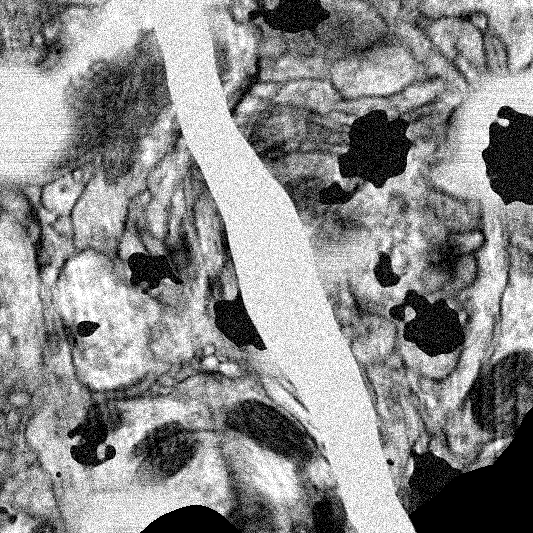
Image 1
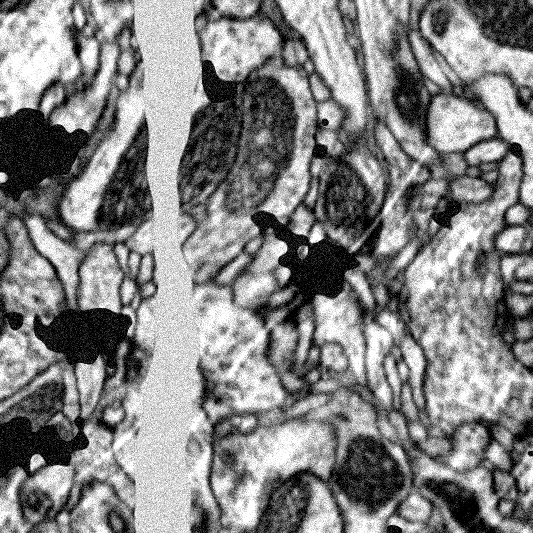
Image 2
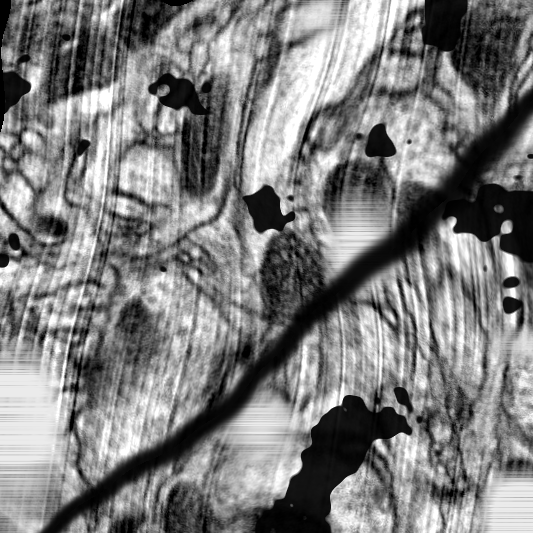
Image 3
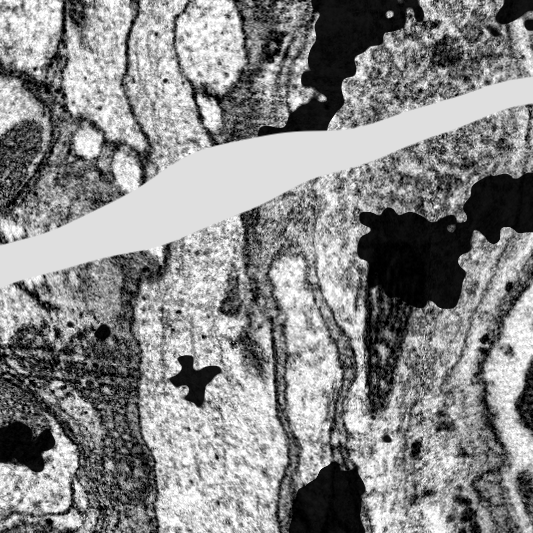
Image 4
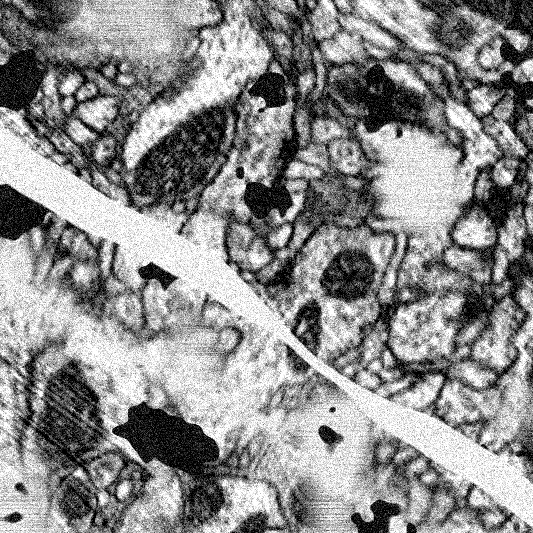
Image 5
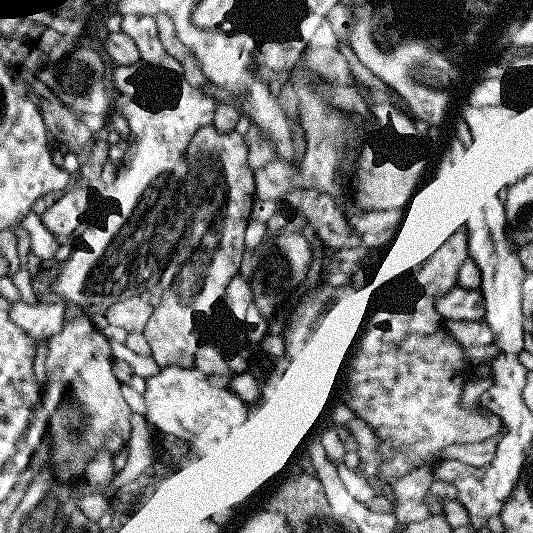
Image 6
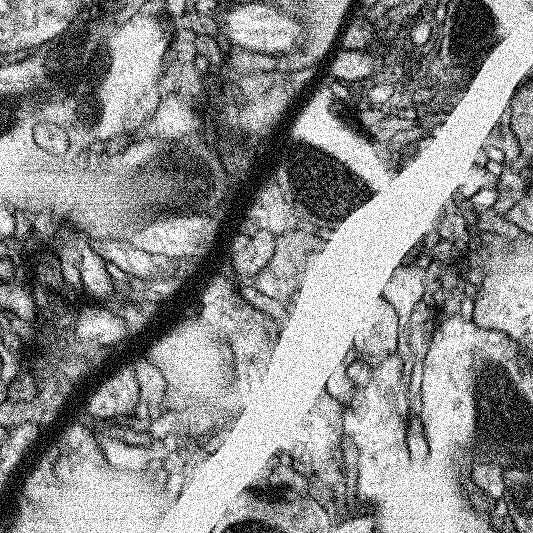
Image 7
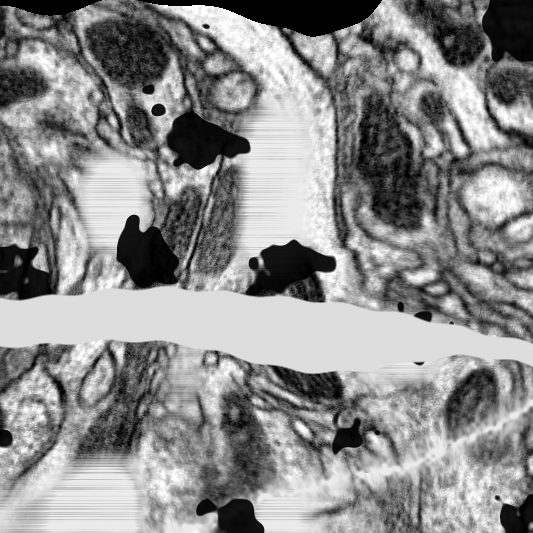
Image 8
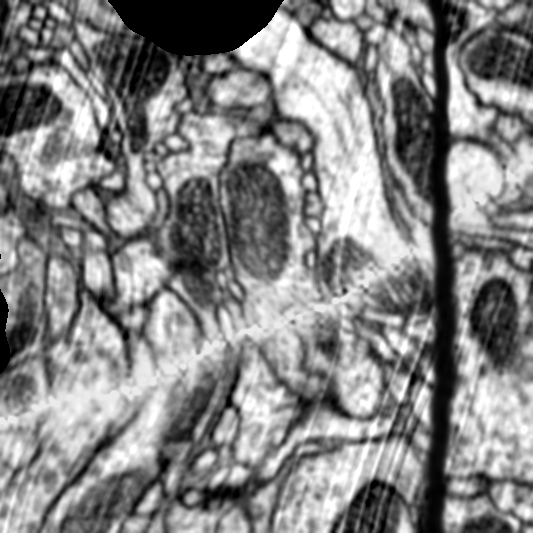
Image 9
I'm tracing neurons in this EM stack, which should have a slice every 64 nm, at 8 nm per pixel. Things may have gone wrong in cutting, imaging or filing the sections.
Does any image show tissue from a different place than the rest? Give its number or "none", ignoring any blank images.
4

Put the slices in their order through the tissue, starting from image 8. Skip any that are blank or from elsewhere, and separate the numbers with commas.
8, 9, 3, 2, 6, 1, 5, 7

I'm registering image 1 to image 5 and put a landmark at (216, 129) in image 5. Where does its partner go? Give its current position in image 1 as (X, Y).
(115, 84)

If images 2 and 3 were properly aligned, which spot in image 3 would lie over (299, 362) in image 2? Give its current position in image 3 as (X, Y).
(291, 375)

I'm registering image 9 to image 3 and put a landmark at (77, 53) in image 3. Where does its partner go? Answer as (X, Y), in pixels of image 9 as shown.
(512, 46)

